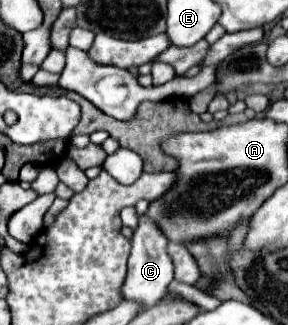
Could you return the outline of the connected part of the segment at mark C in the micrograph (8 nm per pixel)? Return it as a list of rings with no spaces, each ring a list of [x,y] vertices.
[[[140,216],[140,224],[132,236],[132,252],[128,258],[128,276],[126,276],[126,282],[122,288],[124,298],[142,302],[144,308],[148,308],[148,306],[154,306],[156,302],[160,302],[164,298],[164,294],[168,294],[168,284],[174,278],[174,266],[172,266],[172,260],[170,260],[166,248],[168,248],[168,238],[160,230],[160,226],[152,218]]]

